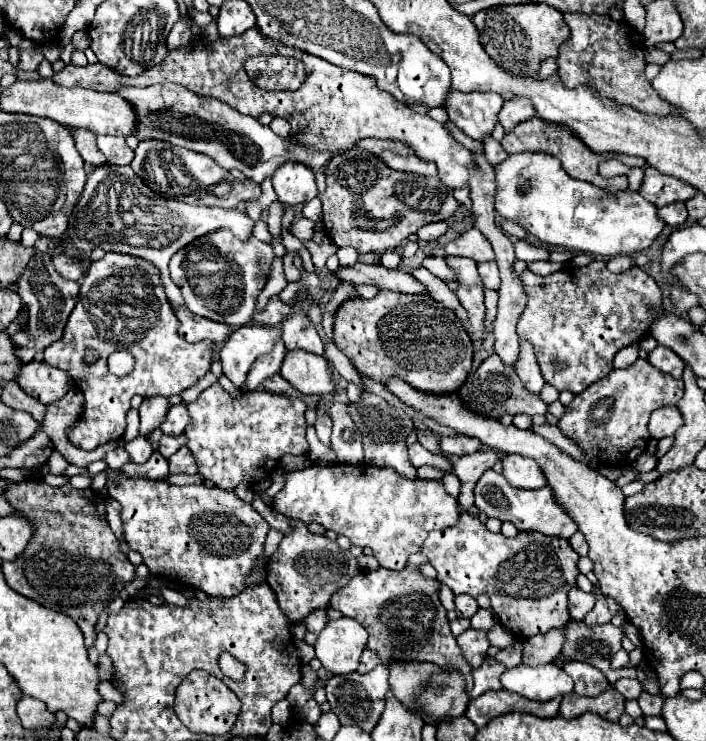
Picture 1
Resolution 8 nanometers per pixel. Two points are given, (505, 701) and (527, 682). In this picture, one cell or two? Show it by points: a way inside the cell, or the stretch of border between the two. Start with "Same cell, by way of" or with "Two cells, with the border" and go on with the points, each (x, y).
Two cells, with the border (503, 688), (532, 701), (551, 701), (561, 696)

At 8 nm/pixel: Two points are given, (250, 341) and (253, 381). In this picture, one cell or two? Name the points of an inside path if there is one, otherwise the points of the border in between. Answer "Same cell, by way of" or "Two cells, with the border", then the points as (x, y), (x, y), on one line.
Two cells, with the border (242, 389), (254, 361), (260, 355), (270, 352), (271, 348), (277, 343), (277, 340), (281, 340)

